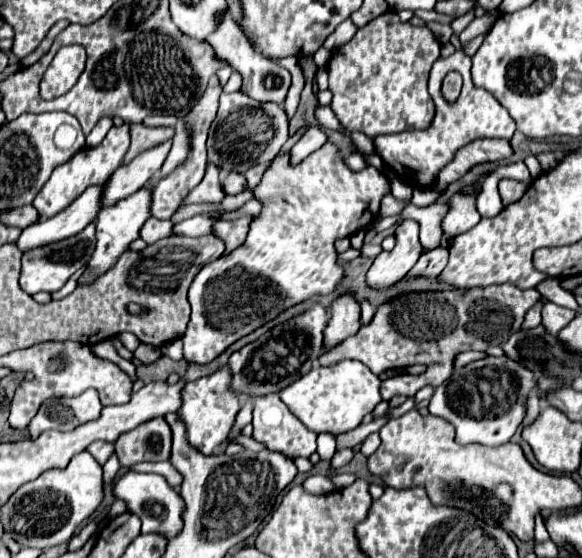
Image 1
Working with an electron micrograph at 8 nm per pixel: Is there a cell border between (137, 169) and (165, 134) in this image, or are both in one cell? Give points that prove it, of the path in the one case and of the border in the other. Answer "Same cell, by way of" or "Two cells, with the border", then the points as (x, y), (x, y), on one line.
Two cells, with the border (123, 164), (129, 164), (139, 155), (142, 155), (142, 152), (150, 151), (160, 144), (170, 142)

